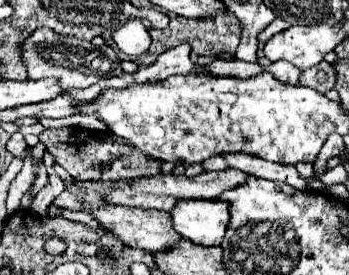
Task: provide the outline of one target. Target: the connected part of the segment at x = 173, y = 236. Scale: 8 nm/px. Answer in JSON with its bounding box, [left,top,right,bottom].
[95,205,181,253]

